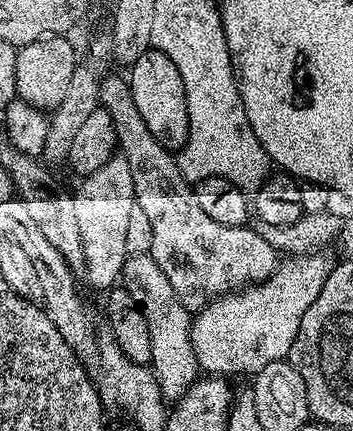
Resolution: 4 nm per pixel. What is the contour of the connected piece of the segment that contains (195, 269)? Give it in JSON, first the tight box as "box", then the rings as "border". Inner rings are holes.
{"box":[100,74,279,313],"border":[[[109,74],[102,80],[100,103],[109,113],[110,122],[118,134],[121,158],[128,161],[128,169],[132,172],[134,202],[137,207],[144,209],[144,214],[152,225],[152,249],[149,254],[163,271],[164,277],[168,277],[172,289],[176,289],[176,297],[186,306],[187,311],[197,313],[222,295],[264,282],[279,264],[279,253],[264,241],[253,226],[220,225],[220,221],[212,221],[212,217],[208,217],[208,213],[200,209],[200,201],[196,201],[194,196],[195,188],[180,173],[177,158],[164,145],[160,145],[160,141],[156,141],[152,133],[148,133],[144,117],[140,117],[140,112],[136,110],[136,101],[132,97],[129,82],[123,76],[121,79],[114,74]]]}

